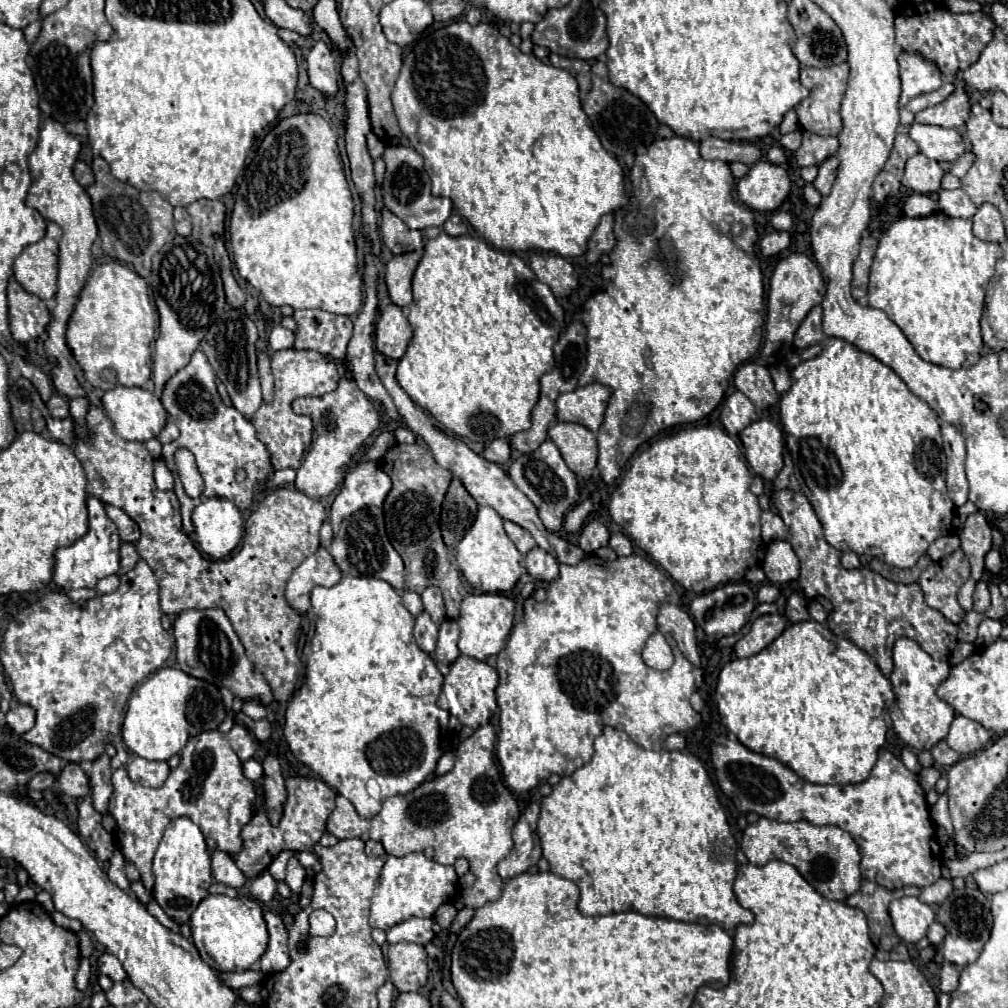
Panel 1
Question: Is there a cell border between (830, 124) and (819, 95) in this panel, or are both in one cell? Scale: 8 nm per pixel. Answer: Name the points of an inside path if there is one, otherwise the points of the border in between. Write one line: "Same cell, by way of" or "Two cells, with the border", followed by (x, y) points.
Same cell, by way of (828, 125), (817, 104)

